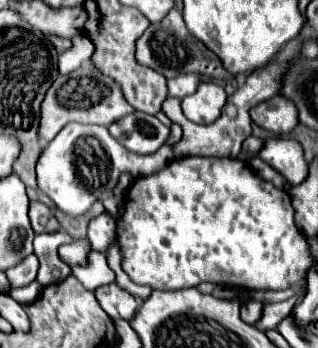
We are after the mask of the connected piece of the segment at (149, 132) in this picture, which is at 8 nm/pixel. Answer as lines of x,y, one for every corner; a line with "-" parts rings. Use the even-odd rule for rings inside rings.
134,111
108,127
110,135
132,153
154,153
170,137
170,127
160,123
158,117

